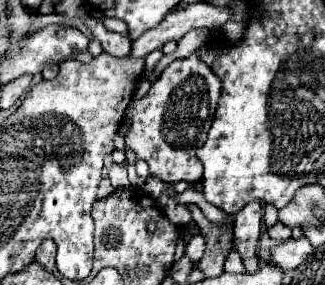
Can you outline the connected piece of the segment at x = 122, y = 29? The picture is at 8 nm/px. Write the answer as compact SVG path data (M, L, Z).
M104 17L102 19L102 23L107 29L111 31L118 32L123 35L128 34L128 27L126 23L120 19Z

